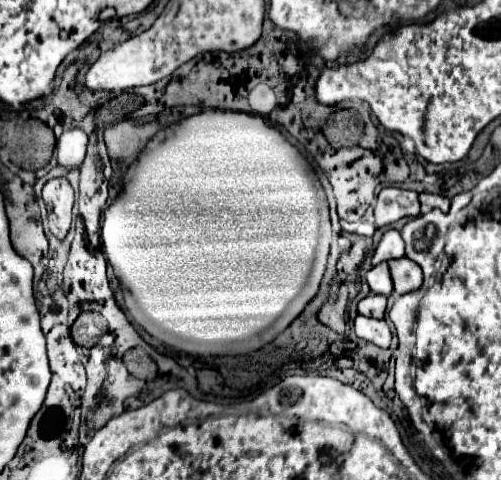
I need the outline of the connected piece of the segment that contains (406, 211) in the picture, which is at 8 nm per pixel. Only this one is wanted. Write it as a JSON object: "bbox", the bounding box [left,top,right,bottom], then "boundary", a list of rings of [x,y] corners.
{"bbox":[375,187,419,227],"boundary":[[[397,187],[381,189],[375,205],[375,225],[385,227],[401,217],[417,217],[419,215],[419,195],[415,191],[405,191]]]}

